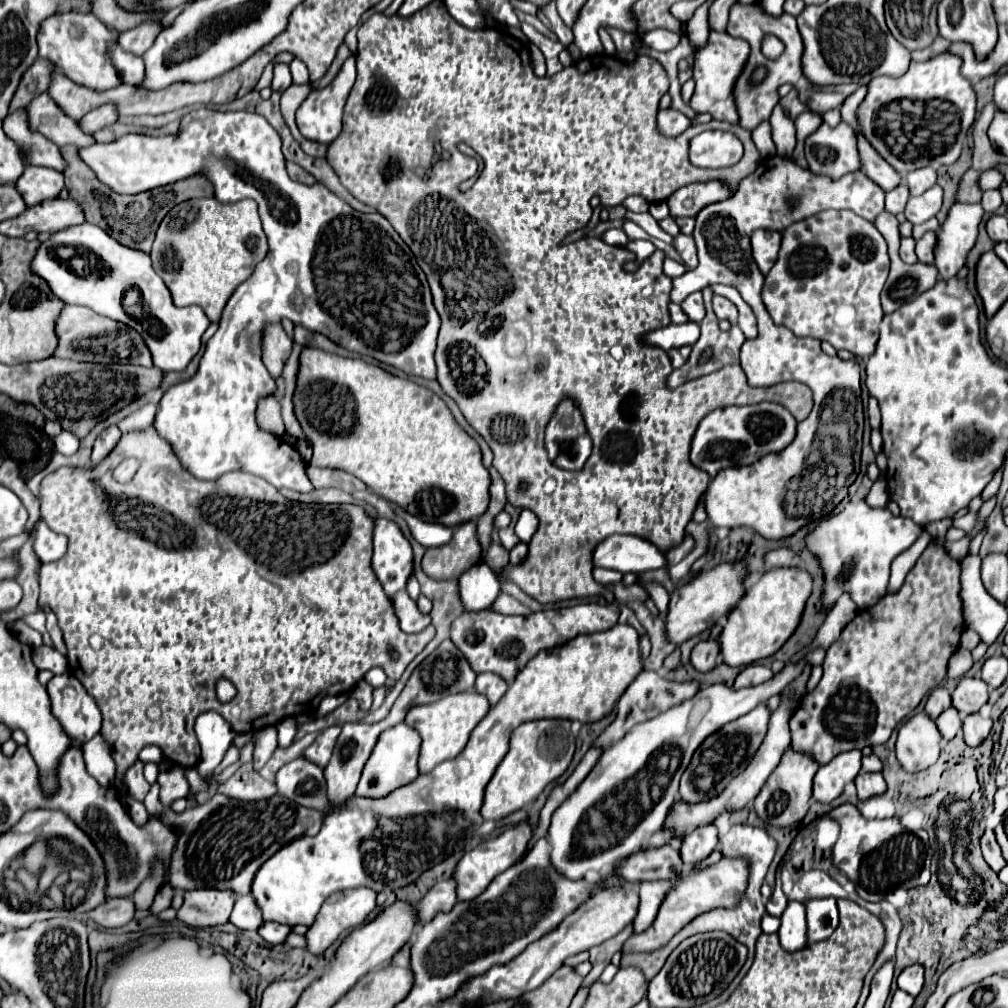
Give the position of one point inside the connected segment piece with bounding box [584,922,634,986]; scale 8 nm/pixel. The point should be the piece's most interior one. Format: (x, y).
(600, 956)

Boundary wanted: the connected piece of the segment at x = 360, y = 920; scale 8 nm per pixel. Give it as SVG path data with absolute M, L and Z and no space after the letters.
M356 888L356 890L344 890L344 892L332 894L324 902L324 906L320 908L316 922L304 934L304 938L306 938L306 950L310 954L314 954L314 956L322 956L326 952L326 948L332 946L342 932L352 930L352 928L364 924L364 920L374 910L374 906L376 906L376 892L370 890L370 888Z

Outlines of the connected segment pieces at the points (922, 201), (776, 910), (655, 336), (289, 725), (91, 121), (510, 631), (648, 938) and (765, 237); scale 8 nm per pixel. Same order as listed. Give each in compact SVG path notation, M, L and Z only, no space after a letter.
M932 186L922 196L910 196L904 214L906 214L908 222L922 224L928 218L936 216L940 206L942 206L942 188L940 186Z
M776 886L774 892L772 892L772 898L766 904L766 910L772 916L782 916L782 912L786 910L786 906L788 906L788 900L786 900L786 896L782 892L782 886Z
M696 322L686 324L670 324L662 330L654 330L644 336L648 344L660 346L664 350L680 348L680 346L692 346L700 338L700 326Z
M284 718L278 722L278 746L286 748L292 744L292 738L296 734L296 720L294 718Z
M104 104L104 106L100 106L100 108L96 108L96 110L92 110L90 114L86 114L82 120L78 120L78 128L84 132L84 134L94 134L94 132L98 132L98 130L102 130L104 126L108 126L108 124L114 124L116 122L116 110L114 110L114 106L110 106L110 104Z
M578 604L570 608L532 612L530 616L504 616L504 614L494 614L490 610L480 610L480 612L466 612L464 616L456 618L452 622L450 640L466 656L476 674L492 672L500 674L504 682L510 682L538 652L562 646L564 642L580 634L604 632L618 622L618 616L620 608L616 604L608 606Z
M722 858L720 862L712 866L692 868L664 896L652 926L644 932L644 944L650 950L640 950L640 952L654 952L656 948L666 946L676 932L680 932L688 922L692 922L692 918L698 918L700 914L708 910L736 906L736 902L740 902L740 898L744 896L746 886L748 886L748 860L746 858Z
M754 230L752 234L752 256L762 274L768 274L774 266L780 250L780 232L774 230Z

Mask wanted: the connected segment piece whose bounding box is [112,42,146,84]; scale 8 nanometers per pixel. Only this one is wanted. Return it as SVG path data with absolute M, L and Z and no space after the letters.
M118 42L114 44L112 48L112 60L114 60L114 66L118 68L122 80L126 84L142 84L144 78L146 78L146 70L144 70L144 62L142 58L136 58L132 54L126 54Z

